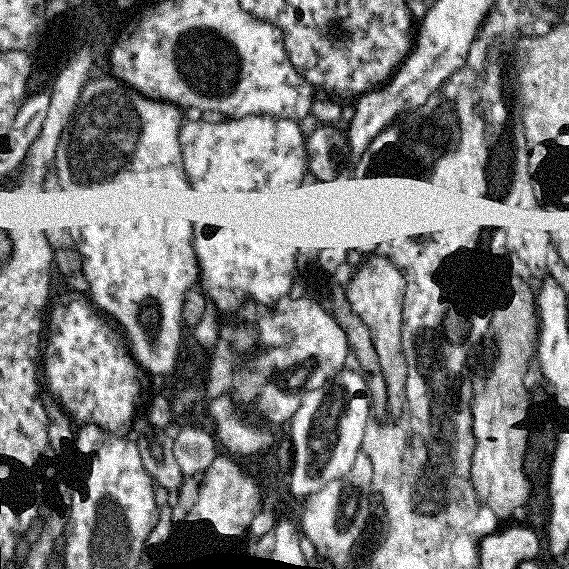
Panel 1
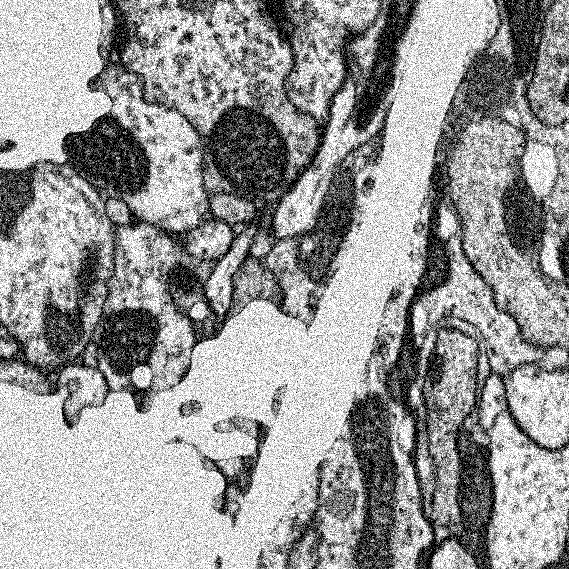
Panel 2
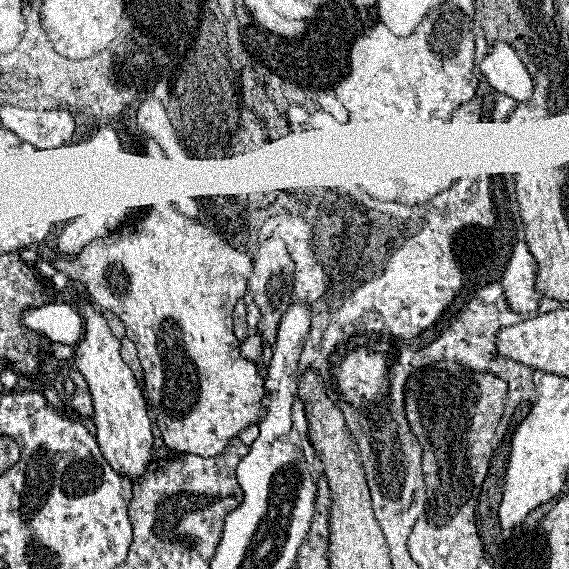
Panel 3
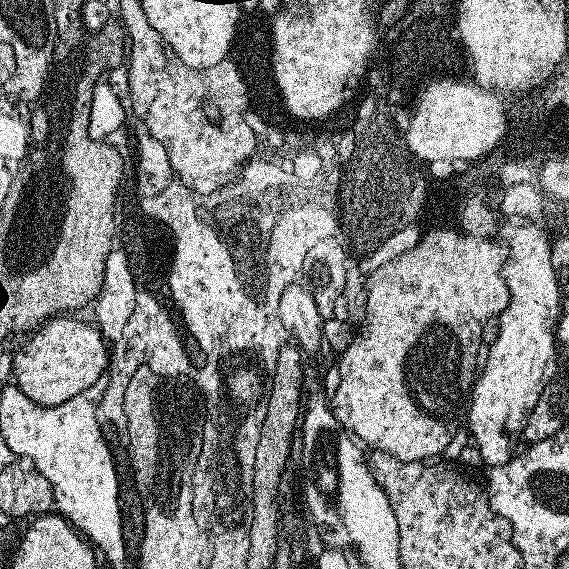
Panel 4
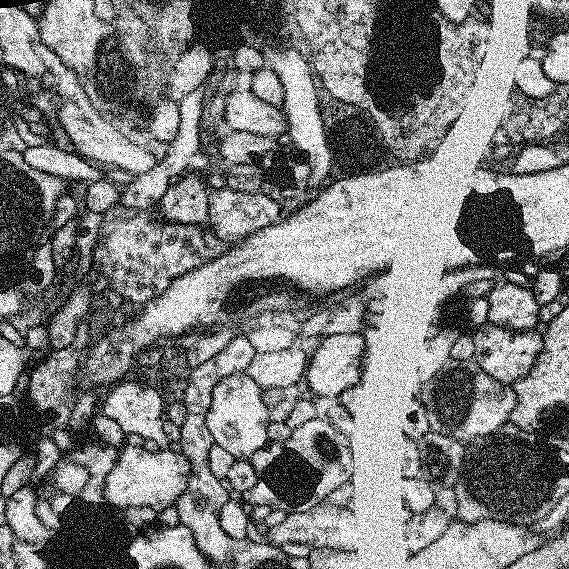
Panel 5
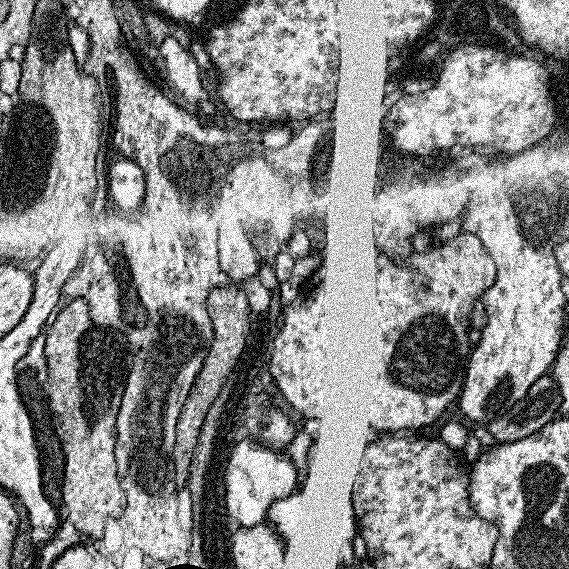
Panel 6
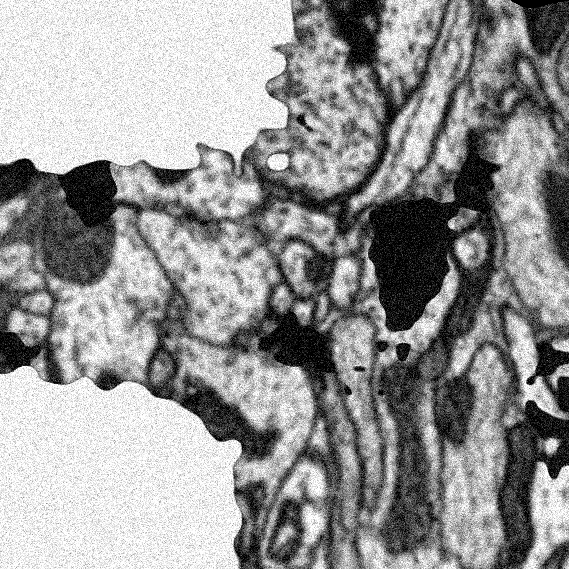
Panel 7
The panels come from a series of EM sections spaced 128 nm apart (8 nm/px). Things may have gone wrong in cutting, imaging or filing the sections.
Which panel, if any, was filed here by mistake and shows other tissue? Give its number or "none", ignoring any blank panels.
5

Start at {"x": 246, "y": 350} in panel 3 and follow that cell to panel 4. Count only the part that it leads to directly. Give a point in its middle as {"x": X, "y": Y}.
{"x": 339, "y": 334}

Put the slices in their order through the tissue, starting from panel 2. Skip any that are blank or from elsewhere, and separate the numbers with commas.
2, 1, 7, 6, 4, 3

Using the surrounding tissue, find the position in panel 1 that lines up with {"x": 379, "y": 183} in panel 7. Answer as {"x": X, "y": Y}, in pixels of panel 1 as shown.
{"x": 399, "y": 78}

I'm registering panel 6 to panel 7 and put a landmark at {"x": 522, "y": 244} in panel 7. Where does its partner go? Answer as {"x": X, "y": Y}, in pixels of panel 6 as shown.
{"x": 83, "y": 176}

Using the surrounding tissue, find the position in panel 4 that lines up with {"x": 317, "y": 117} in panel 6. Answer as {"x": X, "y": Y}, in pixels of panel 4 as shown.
{"x": 339, "y": 153}

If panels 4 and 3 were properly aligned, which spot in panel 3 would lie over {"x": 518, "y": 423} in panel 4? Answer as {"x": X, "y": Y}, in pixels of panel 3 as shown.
{"x": 108, "y": 415}

